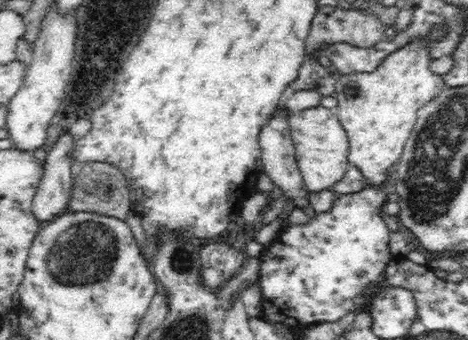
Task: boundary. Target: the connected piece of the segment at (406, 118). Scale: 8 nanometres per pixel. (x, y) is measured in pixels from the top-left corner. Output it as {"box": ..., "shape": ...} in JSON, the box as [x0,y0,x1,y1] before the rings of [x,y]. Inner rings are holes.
{"box":[335,26,446,187],"shape":[[[434,26],[426,38],[418,38],[400,47],[372,73],[336,75],[338,103],[335,111],[349,138],[348,162],[360,170],[365,186],[380,187],[386,182],[388,170],[399,162],[413,132],[418,110],[446,88],[442,75],[431,70],[429,48],[432,41],[444,35],[445,28]]]}

